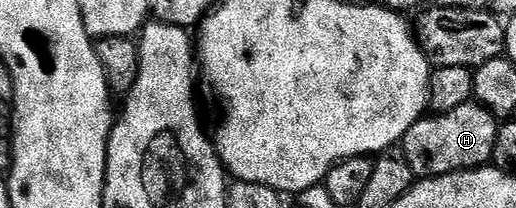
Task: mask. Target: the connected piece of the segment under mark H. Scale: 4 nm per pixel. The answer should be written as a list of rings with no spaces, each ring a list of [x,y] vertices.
[[[473,101],[443,115],[430,113],[408,129],[400,144],[400,155],[419,180],[472,171],[487,166],[493,160],[499,126],[499,120],[487,107]]]

